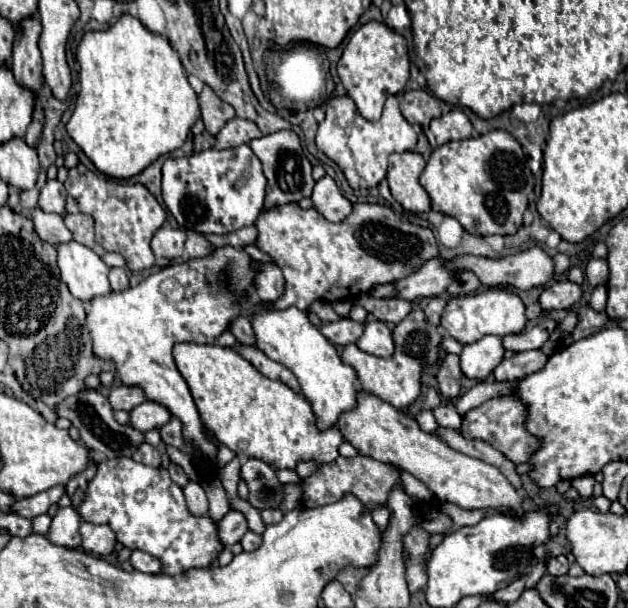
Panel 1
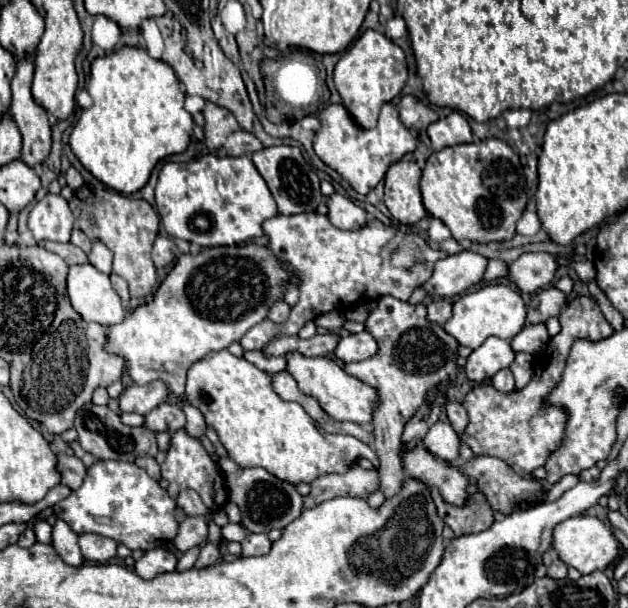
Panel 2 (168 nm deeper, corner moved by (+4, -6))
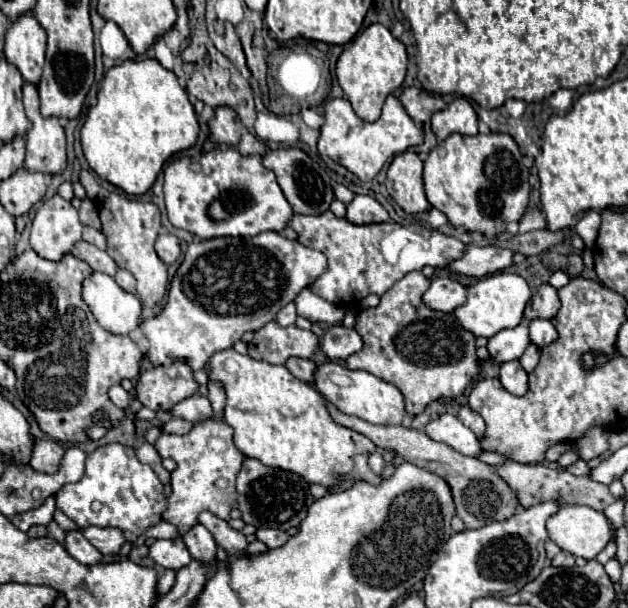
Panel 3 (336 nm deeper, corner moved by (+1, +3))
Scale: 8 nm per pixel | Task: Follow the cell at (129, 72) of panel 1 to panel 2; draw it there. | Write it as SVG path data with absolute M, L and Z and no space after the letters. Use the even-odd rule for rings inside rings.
M126 45L116 53L94 59L86 89L94 99L94 105L82 111L80 121L70 135L70 147L84 169L88 169L106 187L124 195L136 193L148 183L150 173L158 161L166 159L168 155L186 151L194 121L192 115L184 109L184 93L180 89L180 83L172 67L164 61L152 59L144 49Z

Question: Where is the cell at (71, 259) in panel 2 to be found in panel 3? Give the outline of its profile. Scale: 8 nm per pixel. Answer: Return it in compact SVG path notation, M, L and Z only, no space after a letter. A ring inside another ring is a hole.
M79 240L75 244L75 254L77 254L77 258L85 260L93 270L105 272L109 276L113 276L117 272L117 264L109 258L109 254L105 250L99 250L97 246L85 242L85 240Z

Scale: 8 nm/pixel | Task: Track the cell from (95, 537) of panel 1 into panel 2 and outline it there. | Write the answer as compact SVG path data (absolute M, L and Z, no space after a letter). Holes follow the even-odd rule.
M86 533L80 535L80 549L86 561L92 563L106 563L112 557L116 557L116 547L118 543L114 539L96 535L96 533Z

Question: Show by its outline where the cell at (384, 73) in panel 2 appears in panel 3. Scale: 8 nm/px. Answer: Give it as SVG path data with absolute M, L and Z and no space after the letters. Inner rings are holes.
M371 24L361 34L357 34L357 38L353 38L345 46L335 68L339 86L353 104L355 114L365 122L373 122L381 116L381 106L385 98L403 84L405 72L407 72L405 46L383 24Z

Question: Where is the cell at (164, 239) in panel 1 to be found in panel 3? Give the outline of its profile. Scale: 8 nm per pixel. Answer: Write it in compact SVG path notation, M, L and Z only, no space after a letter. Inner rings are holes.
M161 232L157 242L155 242L155 252L159 254L159 258L165 262L165 264L171 264L179 258L181 250L179 250L179 240L169 234L169 232Z

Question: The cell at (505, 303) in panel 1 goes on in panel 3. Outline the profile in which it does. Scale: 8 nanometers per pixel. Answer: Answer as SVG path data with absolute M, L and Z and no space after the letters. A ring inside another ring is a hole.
M501 271L491 274L487 278L481 278L477 284L469 286L467 290L467 302L463 306L455 308L455 318L461 322L461 326L475 336L485 336L491 338L499 330L505 328L515 328L523 320L523 310L531 298L531 290L527 282L519 274Z

